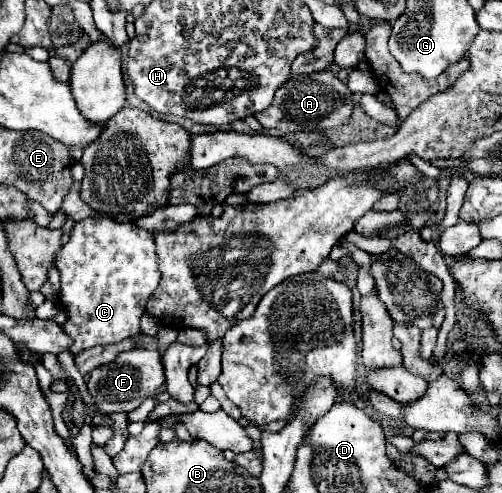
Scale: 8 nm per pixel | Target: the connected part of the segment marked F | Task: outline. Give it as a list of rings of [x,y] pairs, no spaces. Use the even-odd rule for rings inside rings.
[[[134,348],[118,354],[114,362],[98,366],[86,376],[86,386],[92,396],[92,404],[88,406],[88,414],[84,416],[84,428],[90,428],[88,424],[92,424],[92,414],[96,412],[130,412],[138,408],[144,398],[156,392],[160,384],[164,384],[164,368],[158,350]]]

